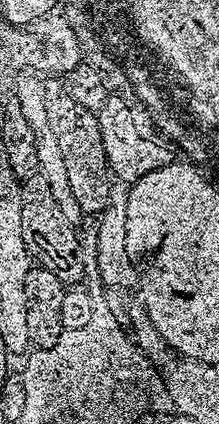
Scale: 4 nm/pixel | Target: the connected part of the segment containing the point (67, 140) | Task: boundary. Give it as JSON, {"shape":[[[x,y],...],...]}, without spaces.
{"shape":[[[49,98],[48,119],[49,133],[58,141],[59,152],[66,163],[67,176],[70,179],[71,192],[81,205],[85,216],[99,216],[106,208],[112,197],[114,186],[113,176],[108,169],[106,149],[102,149],[102,133],[93,112],[85,111],[76,106],[71,99]]]}

